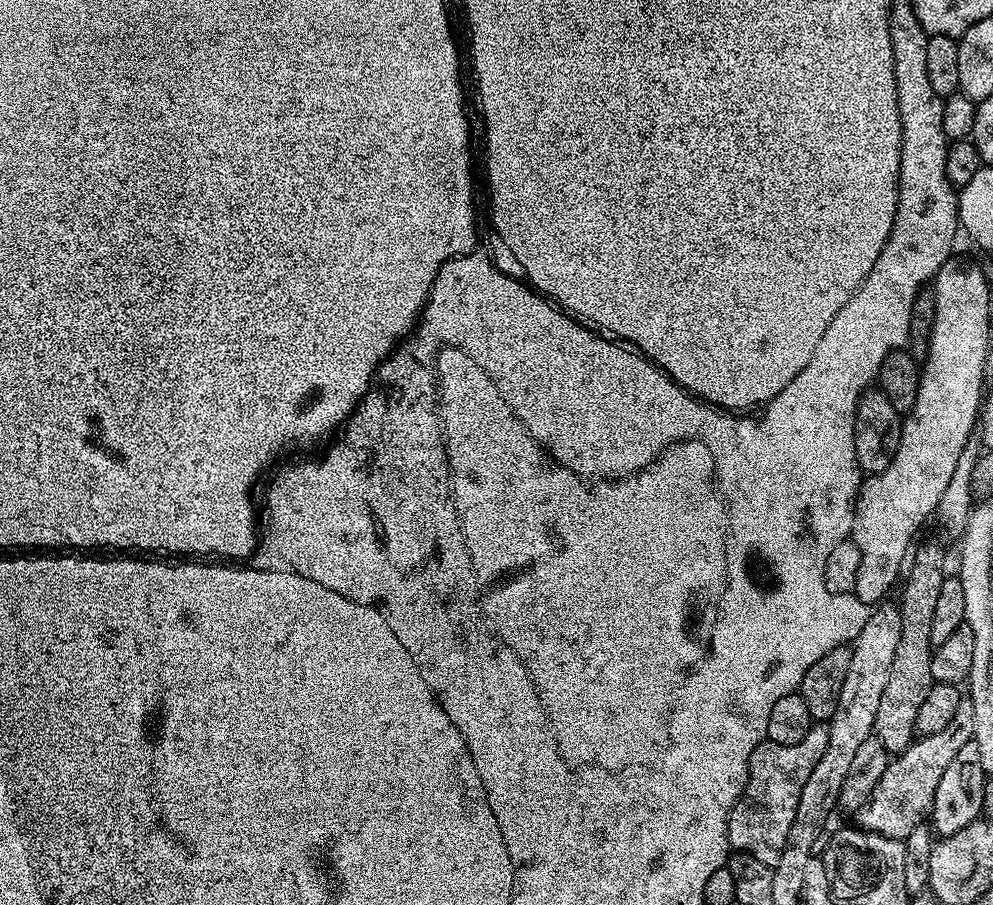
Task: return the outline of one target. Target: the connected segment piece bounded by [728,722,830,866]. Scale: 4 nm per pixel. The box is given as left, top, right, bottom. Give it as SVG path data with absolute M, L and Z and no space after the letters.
M816 722L806 738L794 742L794 746L778 746L778 742L765 739L756 747L754 754L750 754L744 793L728 819L728 843L735 851L750 854L750 858L758 858L758 862L776 865L778 858L782 858L790 826L794 823L802 786L806 786L806 778L810 778L814 766L818 766L818 758L826 754L829 742L828 724Z

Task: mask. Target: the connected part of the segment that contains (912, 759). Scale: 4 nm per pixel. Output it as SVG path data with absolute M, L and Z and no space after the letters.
M961 699L946 730L913 739L905 752L889 759L882 782L874 786L868 801L854 814L855 823L868 832L907 841L908 835L929 819L934 806L934 790L938 790L938 781L942 779L942 774L946 774L946 766L958 758L958 750L962 750L962 746L973 740L975 735L974 706L971 699Z

